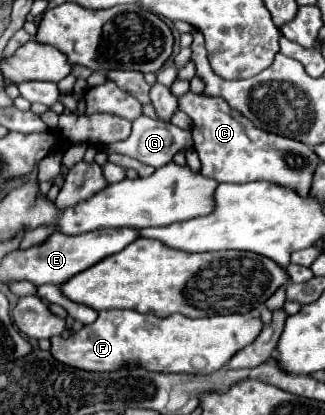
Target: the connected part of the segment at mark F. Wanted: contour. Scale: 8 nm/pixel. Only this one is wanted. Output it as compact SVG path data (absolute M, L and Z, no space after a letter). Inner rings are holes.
M101 310L99 318L89 324L81 326L77 334L69 338L55 336L51 338L51 354L73 368L89 370L89 372L113 372L123 368L123 364L139 364L141 368L153 370L153 372L189 372L189 374L211 374L225 366L231 356L235 356L239 350L243 350L247 344L253 344L259 332L263 330L261 318L249 318L239 314L227 314L227 316L211 316L211 318L187 318L181 314L171 314L167 318L157 318L153 314L139 314L135 310Z

